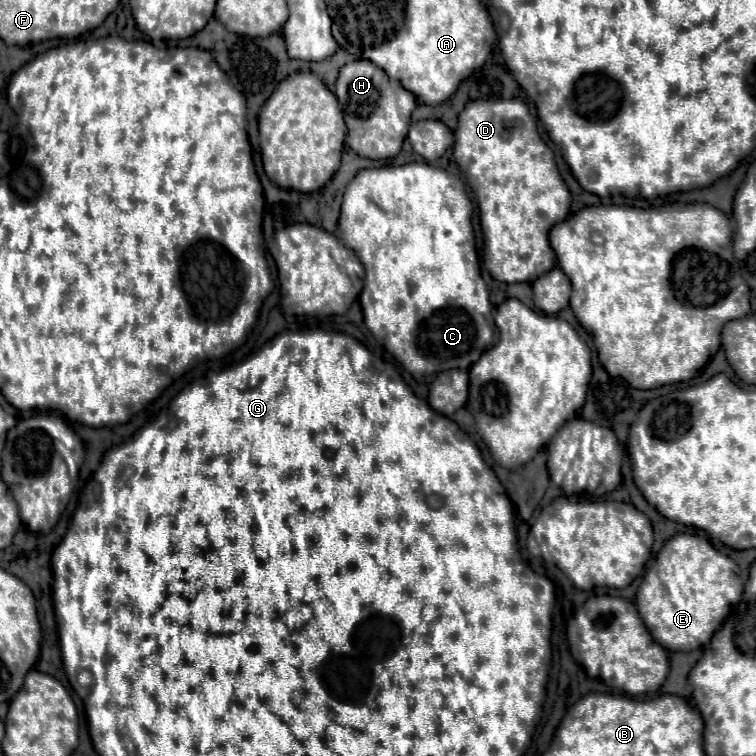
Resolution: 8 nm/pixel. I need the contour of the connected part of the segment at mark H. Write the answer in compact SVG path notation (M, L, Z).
M358 59L346 63L340 69L336 81L336 97L344 111L344 121L348 125L346 143L348 147L366 159L390 159L402 149L402 141L408 135L410 113L416 107L412 93L390 81L390 77L368 59Z

